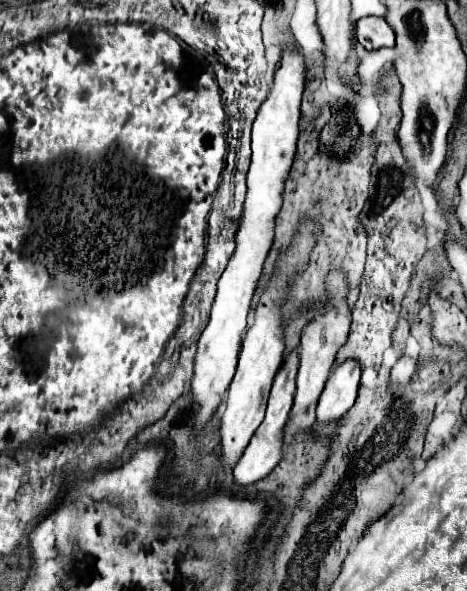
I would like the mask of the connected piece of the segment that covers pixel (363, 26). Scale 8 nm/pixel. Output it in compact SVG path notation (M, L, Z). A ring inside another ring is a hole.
M378 16L360 18L356 32L358 32L358 42L366 50L378 50L378 48L394 46L394 32L386 24L384 18L378 18Z

